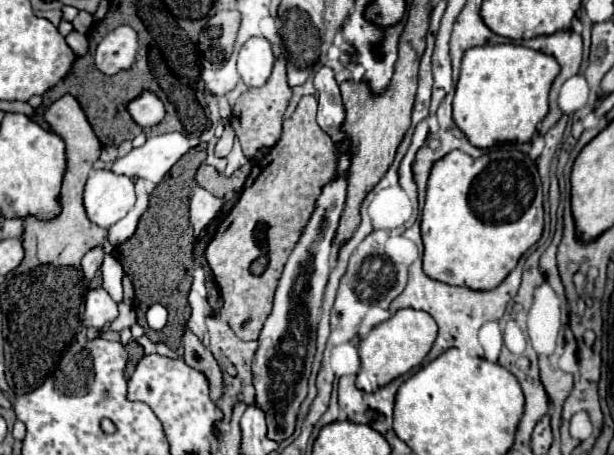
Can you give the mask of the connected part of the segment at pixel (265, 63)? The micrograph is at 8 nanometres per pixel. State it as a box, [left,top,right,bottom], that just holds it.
[237,38,275,88]

